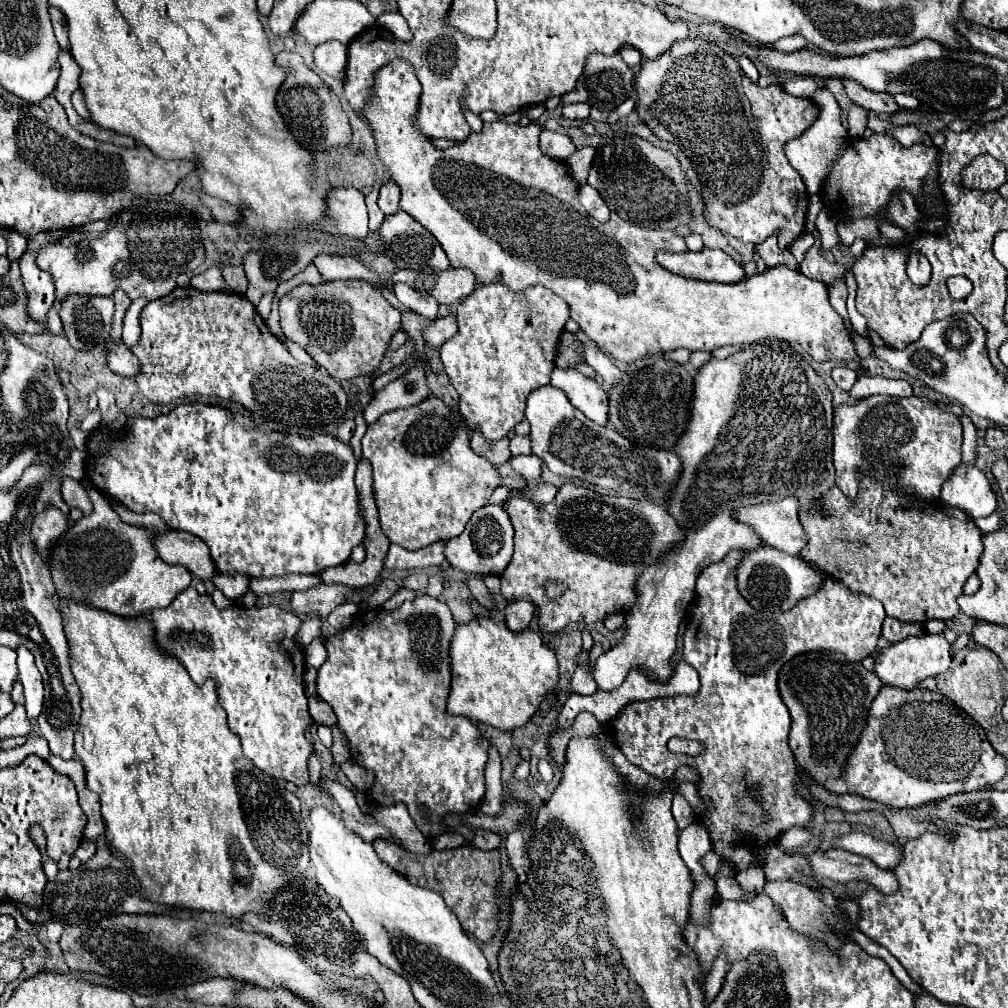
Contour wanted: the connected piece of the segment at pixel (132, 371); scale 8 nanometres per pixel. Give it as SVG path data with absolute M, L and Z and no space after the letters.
M118 341L118 343L114 343L110 347L108 367L110 367L110 371L114 371L114 373L118 373L122 377L128 377L128 379L134 379L136 375L140 375L138 359L126 349L126 345L122 341Z

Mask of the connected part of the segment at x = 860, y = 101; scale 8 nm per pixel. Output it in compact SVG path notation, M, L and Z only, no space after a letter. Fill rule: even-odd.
M842 81L846 95L850 97L852 103L856 103L858 107L878 113L878 115L892 115L894 111L898 111L900 107L894 103L892 95L888 93L872 93L868 89L862 89L860 85L852 83L852 81Z

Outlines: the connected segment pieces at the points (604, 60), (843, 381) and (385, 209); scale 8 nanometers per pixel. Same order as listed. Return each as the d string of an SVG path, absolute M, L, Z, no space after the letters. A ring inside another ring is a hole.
M592 53L580 75L576 87L564 95L564 103L588 103L600 111L614 111L622 101L626 101L632 93L632 69L622 61L620 53L614 55L600 55Z
M836 367L836 369L832 369L832 379L834 379L834 383L836 383L840 389L850 391L850 387L852 387L852 385L856 383L856 379L858 379L858 373L852 371L852 369L848 369L848 367Z
M384 183L378 195L378 207L382 209L382 213L394 215L396 211L400 211L398 201L400 201L400 187L396 183Z

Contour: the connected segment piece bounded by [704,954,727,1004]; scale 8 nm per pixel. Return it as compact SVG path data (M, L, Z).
M720 954L715 961L709 975L706 977L706 984L704 990L706 993L706 1003L710 1004L720 992L724 976L726 973L726 957Z

